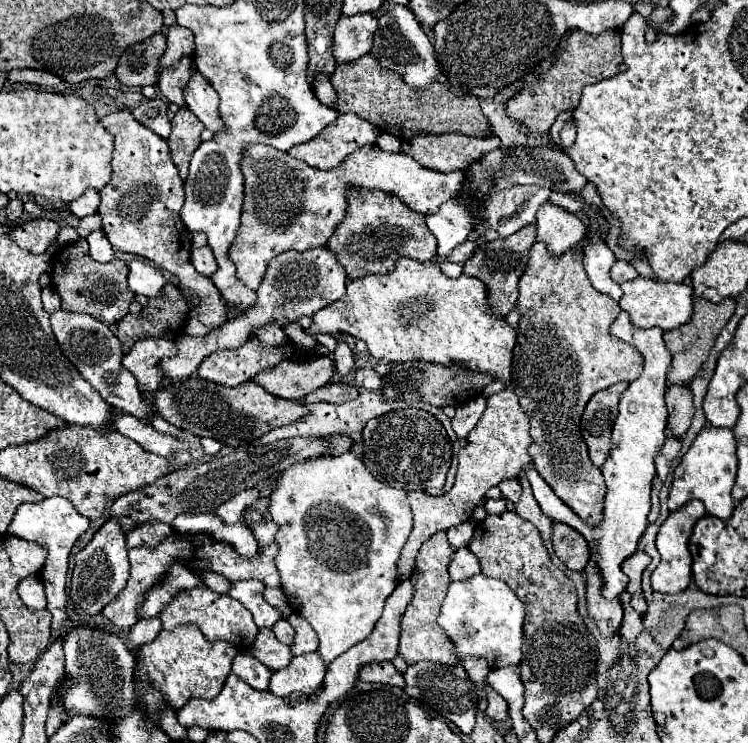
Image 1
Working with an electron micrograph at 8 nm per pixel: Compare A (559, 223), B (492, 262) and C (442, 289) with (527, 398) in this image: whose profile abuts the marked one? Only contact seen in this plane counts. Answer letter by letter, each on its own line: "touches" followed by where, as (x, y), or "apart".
A: touches (557, 256)
B: touches (522, 274)
C: touches (512, 357)

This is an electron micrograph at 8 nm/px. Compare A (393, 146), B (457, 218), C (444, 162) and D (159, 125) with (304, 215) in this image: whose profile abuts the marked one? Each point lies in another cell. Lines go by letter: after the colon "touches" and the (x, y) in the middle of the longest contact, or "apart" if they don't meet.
A: touches (386, 151)
B: touches (444, 203)
C: touches (429, 168)
D: apart

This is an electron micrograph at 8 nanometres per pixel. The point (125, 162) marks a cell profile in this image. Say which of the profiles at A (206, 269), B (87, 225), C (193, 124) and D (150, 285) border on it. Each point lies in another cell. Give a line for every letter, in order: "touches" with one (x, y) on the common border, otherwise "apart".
A: touches (195, 267)
B: touches (101, 219)
C: touches (173, 161)
D: touches (153, 264)

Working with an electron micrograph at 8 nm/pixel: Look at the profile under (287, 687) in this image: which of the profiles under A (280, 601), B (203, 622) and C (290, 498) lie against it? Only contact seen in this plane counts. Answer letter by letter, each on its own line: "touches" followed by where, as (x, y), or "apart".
A: apart
B: apart
C: touches (321, 658)

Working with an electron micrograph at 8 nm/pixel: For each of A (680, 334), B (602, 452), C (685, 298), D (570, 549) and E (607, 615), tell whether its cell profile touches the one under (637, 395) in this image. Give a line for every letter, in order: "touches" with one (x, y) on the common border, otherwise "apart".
A: touches (671, 357)
B: touches (613, 425)
C: touches (640, 326)
D: touches (575, 530)
E: touches (600, 578)

